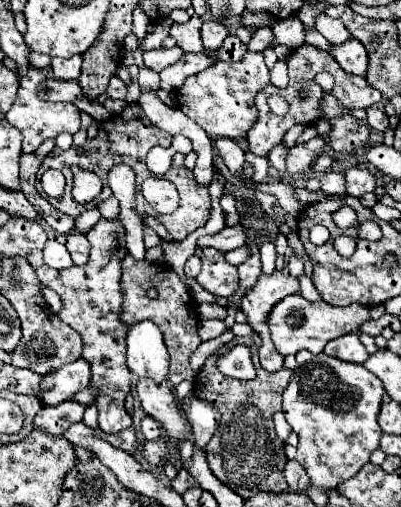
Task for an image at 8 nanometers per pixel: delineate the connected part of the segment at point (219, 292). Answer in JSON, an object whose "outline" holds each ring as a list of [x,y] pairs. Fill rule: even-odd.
{"outline":[[[204,249],[202,255],[202,271],[198,273],[196,281],[206,289],[208,293],[216,297],[230,297],[230,293],[236,291],[238,281],[238,269],[224,261],[224,253],[218,249]]]}

